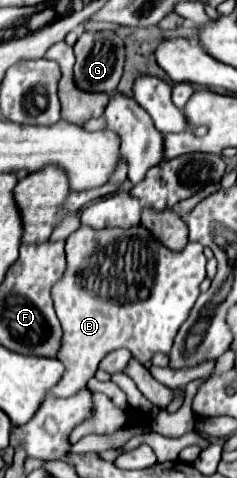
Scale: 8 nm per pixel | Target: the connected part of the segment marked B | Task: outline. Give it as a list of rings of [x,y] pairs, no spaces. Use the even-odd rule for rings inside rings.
[[[79,227],[67,239],[65,253],[67,271],[63,279],[53,287],[53,301],[63,327],[63,341],[57,359],[67,367],[67,371],[59,385],[53,387],[51,395],[77,395],[77,391],[87,387],[87,381],[95,375],[101,359],[113,349],[127,347],[143,365],[149,365],[155,353],[171,351],[179,327],[187,321],[187,315],[191,313],[191,307],[201,293],[199,285],[205,279],[207,265],[203,245],[189,243],[181,253],[173,253],[157,243],[157,239],[153,239],[153,235],[145,227],[103,231]],[[119,243],[125,245],[125,249],[119,253],[123,255],[123,259],[129,257],[125,261],[127,265],[133,265],[133,269],[117,269],[115,263],[109,263],[109,257],[105,257],[107,249],[111,249],[113,245],[121,247]],[[145,283],[151,283],[149,297],[145,301],[125,301],[119,293],[117,297],[111,295],[113,291],[137,291],[137,287]]]

